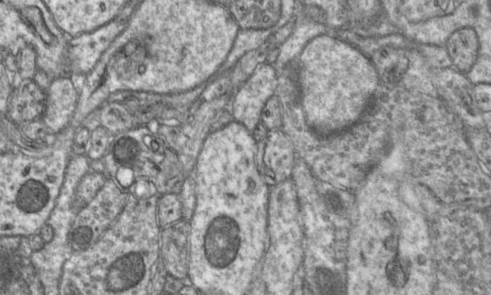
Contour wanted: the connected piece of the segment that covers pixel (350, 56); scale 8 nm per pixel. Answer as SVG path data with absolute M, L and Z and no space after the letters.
M328 33L310 40L297 59L301 104L308 125L319 135L341 132L367 111L380 78L369 57L355 46Z

